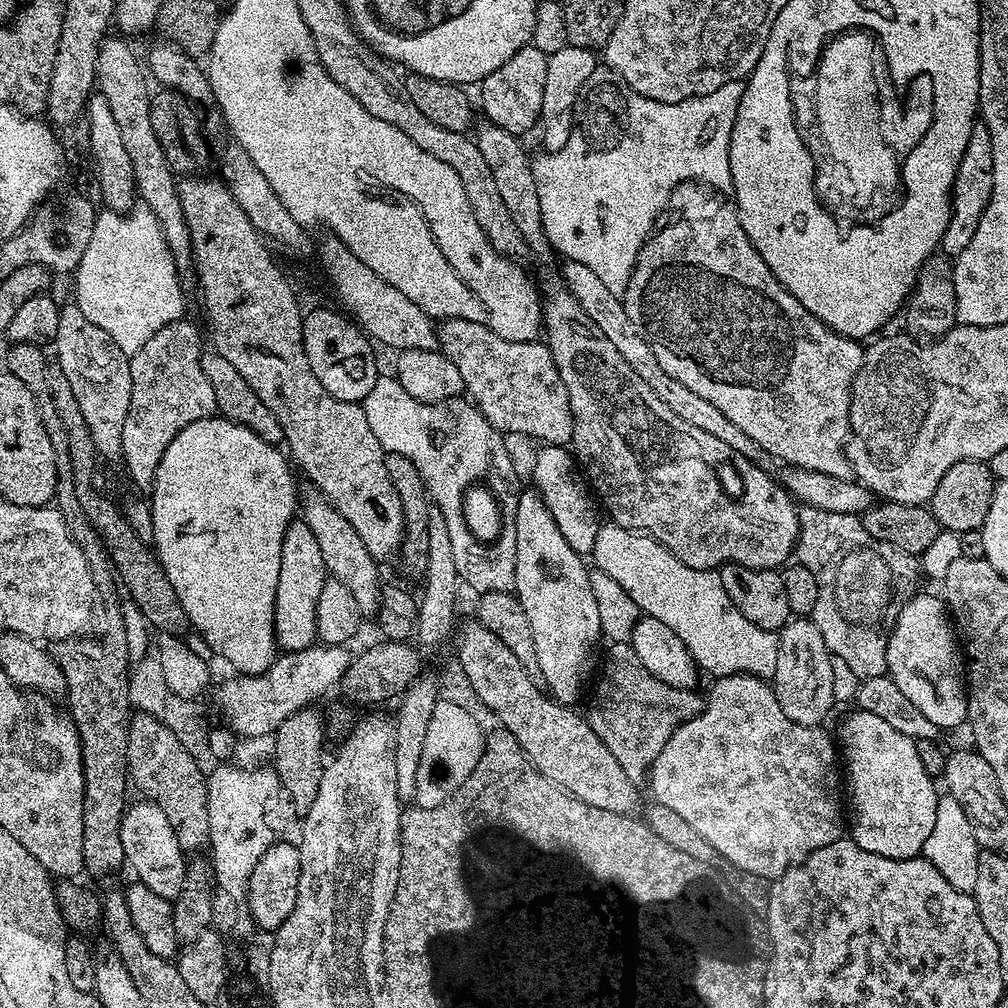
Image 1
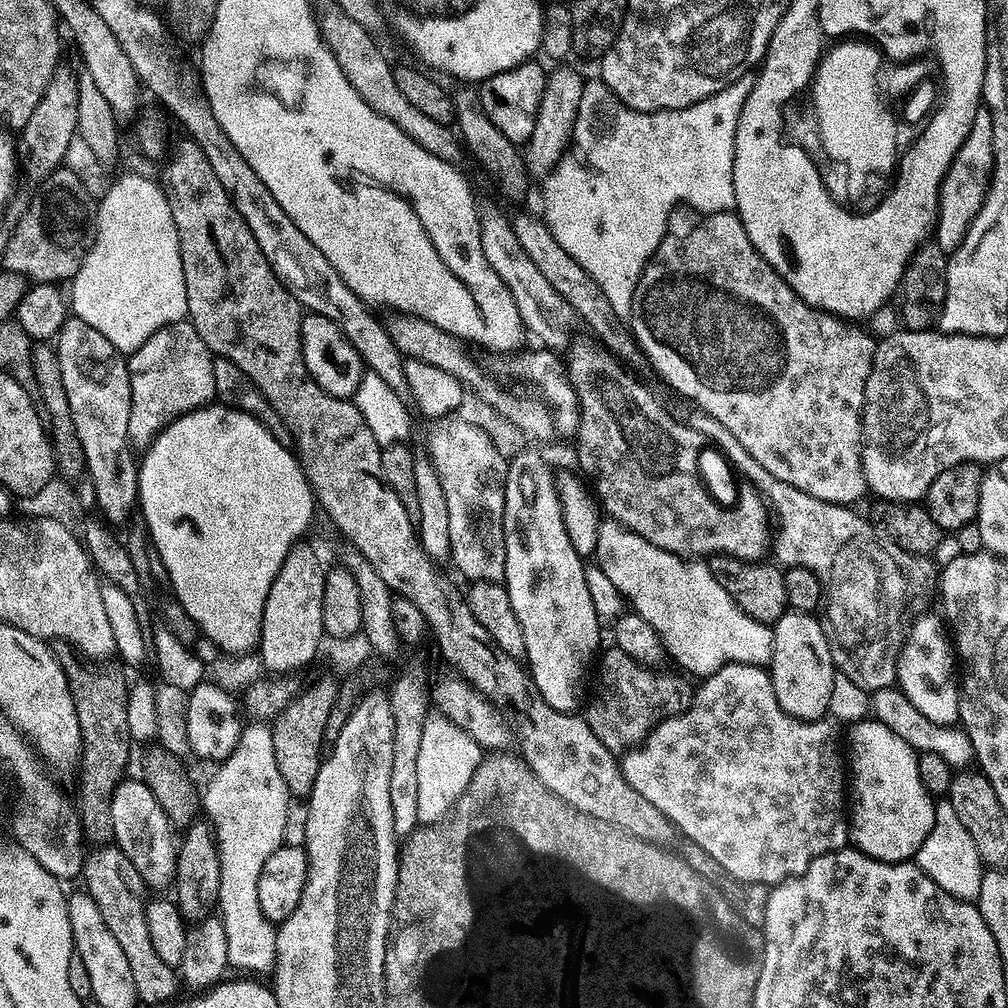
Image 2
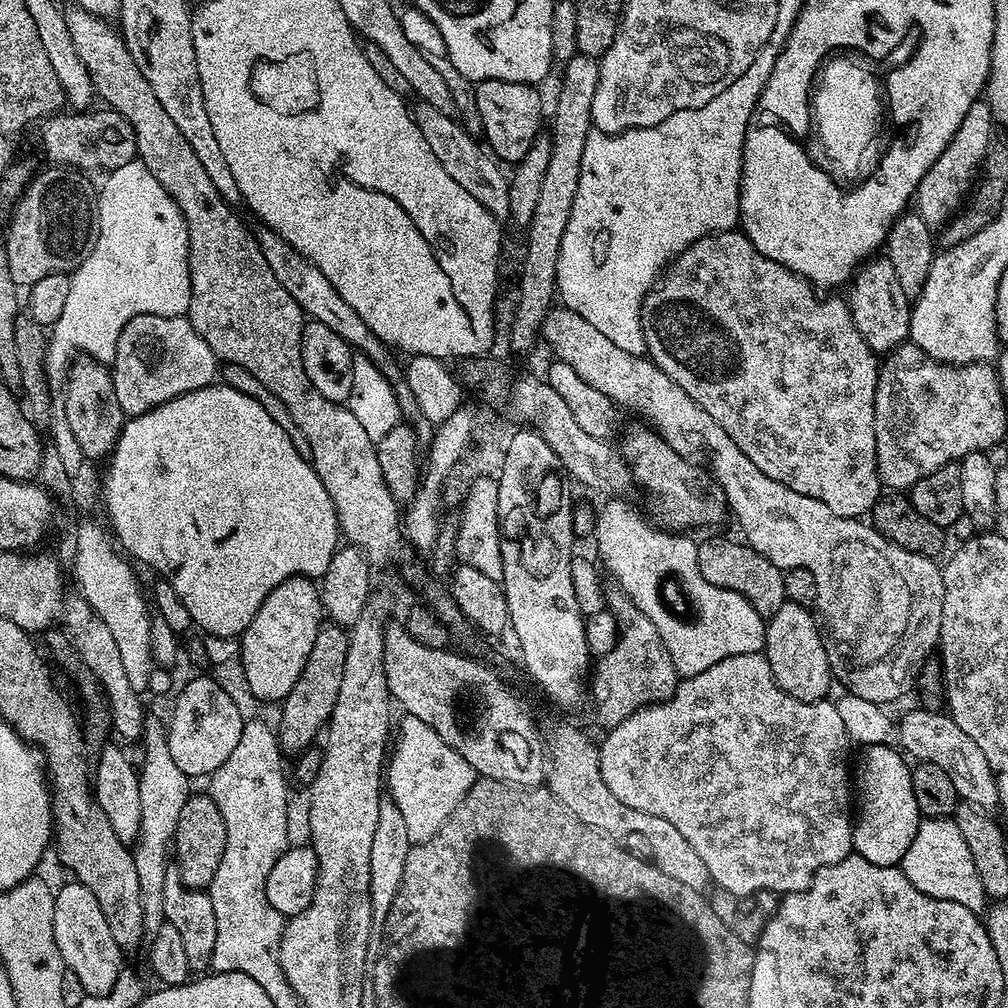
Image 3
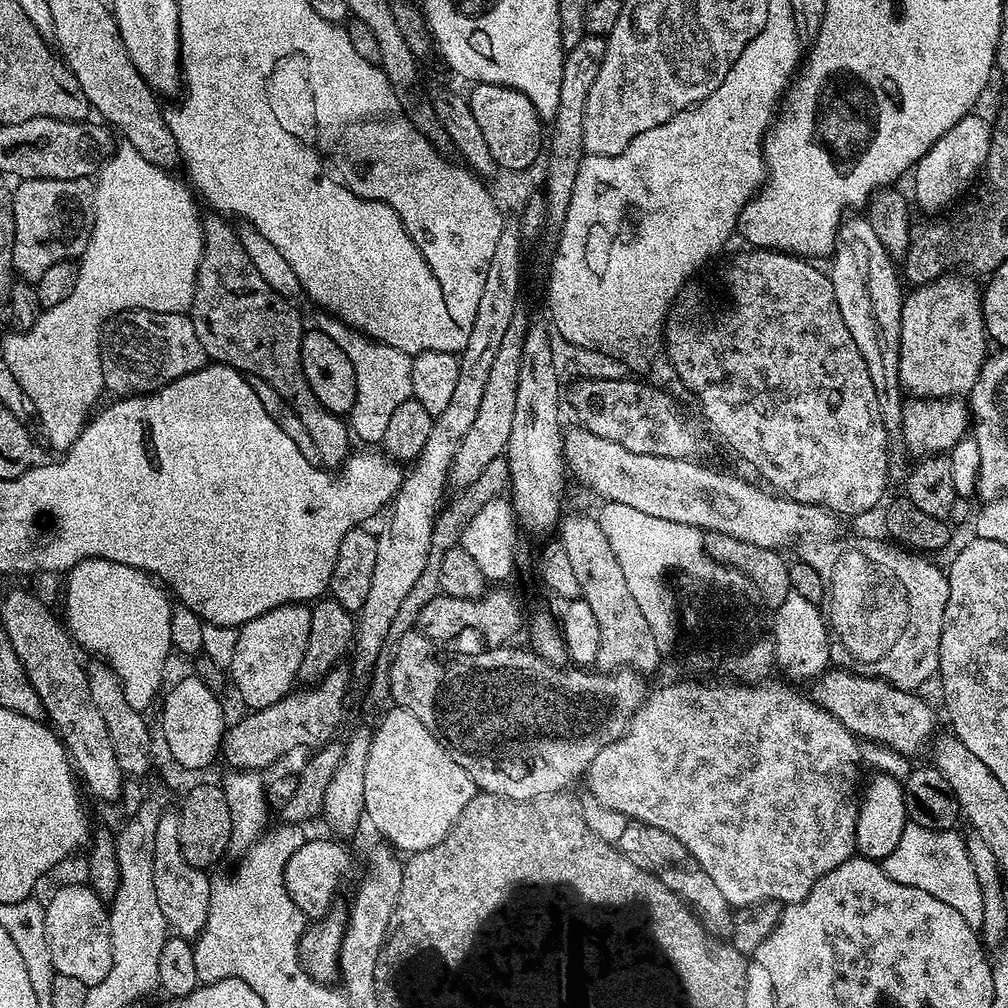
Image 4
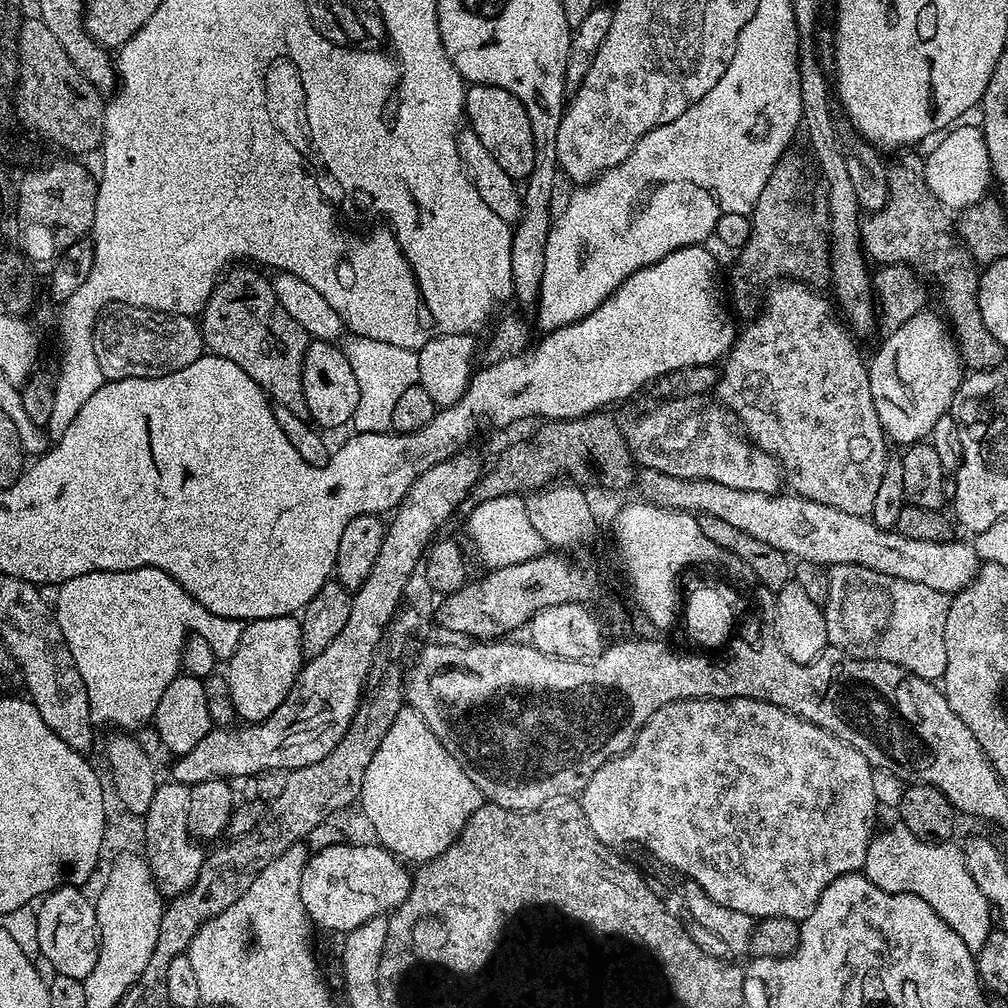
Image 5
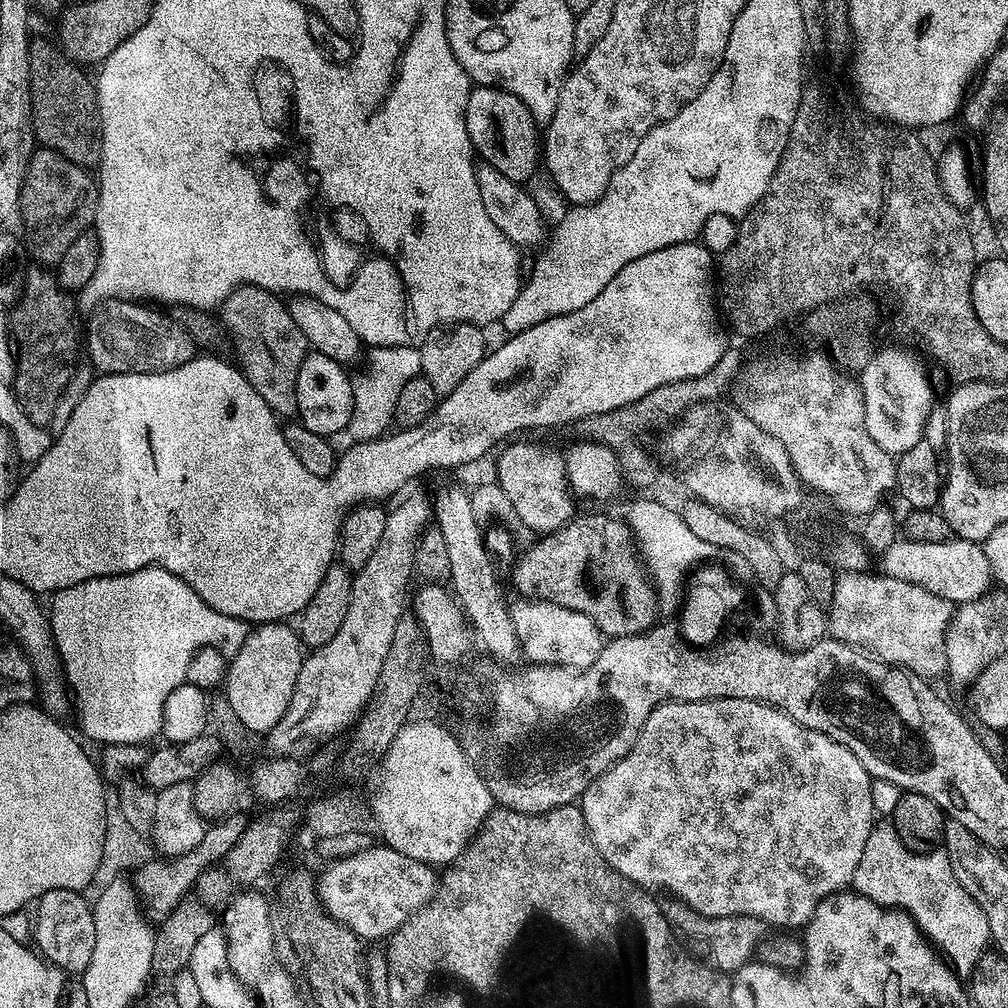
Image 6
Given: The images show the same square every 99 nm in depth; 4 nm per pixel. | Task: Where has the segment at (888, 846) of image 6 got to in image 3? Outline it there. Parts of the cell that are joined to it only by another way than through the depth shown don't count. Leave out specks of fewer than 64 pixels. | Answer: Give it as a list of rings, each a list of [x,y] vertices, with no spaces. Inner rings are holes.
[[[921,819],[918,834],[914,834],[914,842],[910,842],[910,850],[906,850],[899,867],[906,878],[922,890],[922,894],[930,894],[946,902],[958,902],[958,906],[966,906],[966,910],[977,914],[985,911],[984,887],[978,878],[978,870],[974,870],[974,858],[970,858],[966,838],[962,838],[962,830],[958,830],[955,819]]]

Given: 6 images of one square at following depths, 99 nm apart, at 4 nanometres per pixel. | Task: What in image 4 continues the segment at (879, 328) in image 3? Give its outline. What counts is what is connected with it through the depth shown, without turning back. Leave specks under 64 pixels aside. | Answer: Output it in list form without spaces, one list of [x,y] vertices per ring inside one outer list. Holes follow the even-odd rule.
[[[860,214],[849,215],[841,221],[830,263],[832,266],[829,266],[828,273],[838,310],[865,359],[877,395],[883,428],[888,435],[888,478],[893,485],[900,486],[908,479],[910,467],[904,442],[904,388],[900,383],[902,282],[897,267],[896,270],[894,268],[893,257],[882,246],[867,217]]]

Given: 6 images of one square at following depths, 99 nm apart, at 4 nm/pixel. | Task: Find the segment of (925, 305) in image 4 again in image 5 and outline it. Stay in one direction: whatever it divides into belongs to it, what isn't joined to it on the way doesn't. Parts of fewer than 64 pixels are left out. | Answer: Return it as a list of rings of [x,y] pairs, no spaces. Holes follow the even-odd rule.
[[[925,310],[914,314],[894,334],[884,336],[872,360],[870,356],[868,377],[874,410],[885,437],[897,440],[900,446],[923,441],[938,418],[949,415],[954,394],[966,375],[951,327],[936,312]]]

